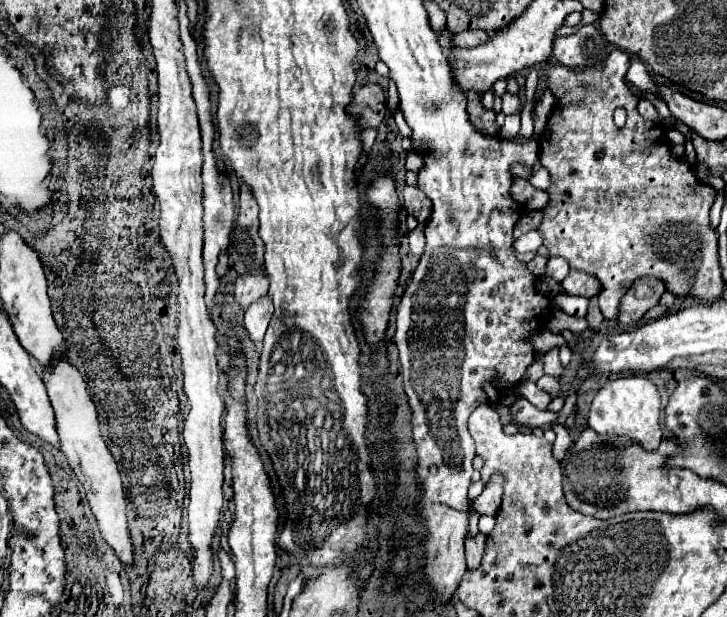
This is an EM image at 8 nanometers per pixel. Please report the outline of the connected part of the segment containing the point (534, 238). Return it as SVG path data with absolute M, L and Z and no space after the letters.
M531 230L525 236L515 240L515 250L517 252L537 252L537 248L543 244L543 234L539 230Z

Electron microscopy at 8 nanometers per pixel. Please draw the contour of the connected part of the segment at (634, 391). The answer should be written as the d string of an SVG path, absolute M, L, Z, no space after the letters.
M629 376L621 380L607 382L593 398L589 410L589 428L593 428L601 436L629 436L643 450L657 450L663 430L659 428L661 418L661 400L657 386L641 376Z

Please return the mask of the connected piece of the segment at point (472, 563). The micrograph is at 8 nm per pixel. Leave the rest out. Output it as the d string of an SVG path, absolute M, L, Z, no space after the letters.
M477 534L475 538L469 538L465 542L465 554L467 554L467 568L469 570L475 570L479 564L481 564L481 558L483 558L483 548L485 548L485 534Z

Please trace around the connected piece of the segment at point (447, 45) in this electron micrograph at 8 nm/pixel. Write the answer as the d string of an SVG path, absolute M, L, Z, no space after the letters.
M443 28L443 30L437 34L437 40L439 40L439 46L443 48L443 52L451 52L451 48L455 46L455 44L453 44L453 38L455 38L455 34L453 34L449 28Z

